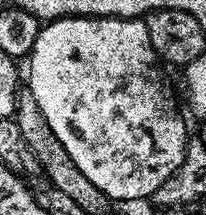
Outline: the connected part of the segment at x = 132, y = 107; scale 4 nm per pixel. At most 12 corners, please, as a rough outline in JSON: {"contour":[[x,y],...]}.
{"contour":[[144,19],[40,29],[28,92],[98,186],[149,198],[185,120]]}

